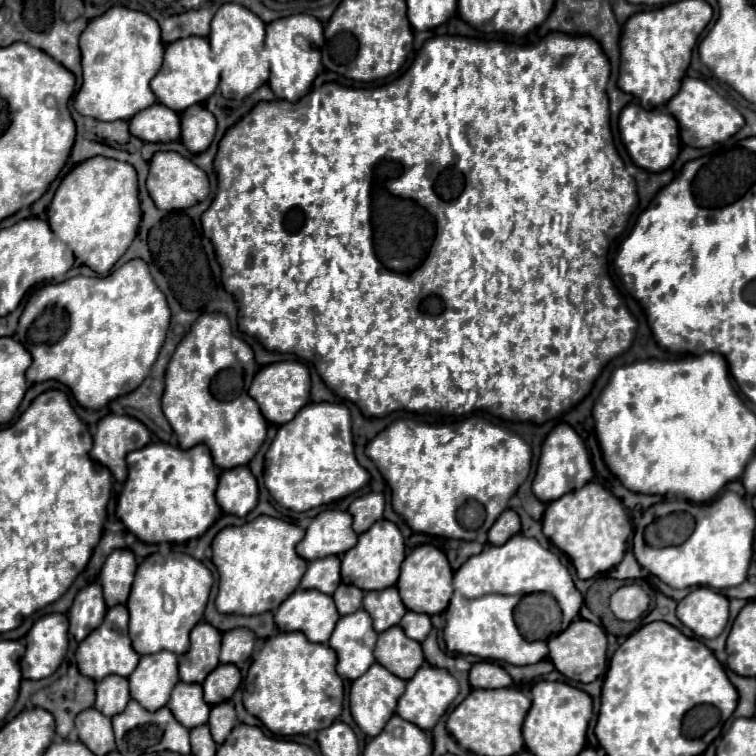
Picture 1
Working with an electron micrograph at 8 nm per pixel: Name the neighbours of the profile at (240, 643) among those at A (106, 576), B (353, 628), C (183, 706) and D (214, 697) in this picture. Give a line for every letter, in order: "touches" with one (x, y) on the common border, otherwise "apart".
A: apart
B: apart
C: apart
D: touches (231, 664)

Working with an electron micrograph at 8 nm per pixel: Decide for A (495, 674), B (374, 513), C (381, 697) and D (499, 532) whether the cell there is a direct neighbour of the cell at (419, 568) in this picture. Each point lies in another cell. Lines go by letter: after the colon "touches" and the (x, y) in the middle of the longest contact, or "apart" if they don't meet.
A: apart
B: apart
C: apart
D: apart

